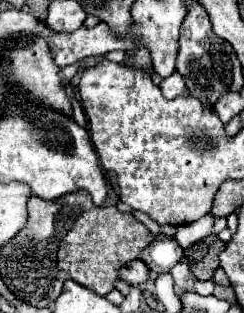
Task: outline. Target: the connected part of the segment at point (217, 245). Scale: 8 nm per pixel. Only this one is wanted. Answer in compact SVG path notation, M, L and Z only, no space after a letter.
M206 236L184 252L190 270L198 280L212 280L212 274L218 268L218 254L224 250L224 246L226 244L218 236Z

